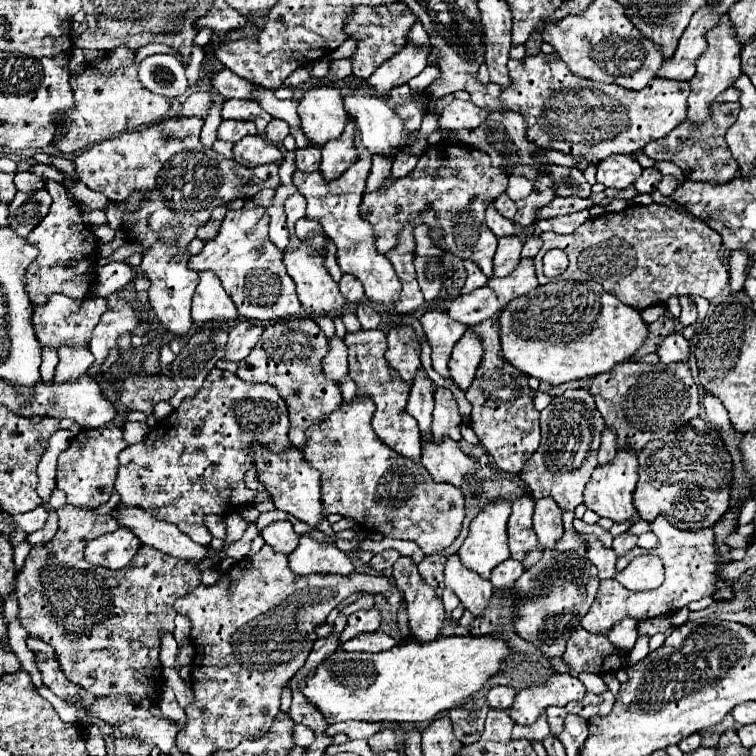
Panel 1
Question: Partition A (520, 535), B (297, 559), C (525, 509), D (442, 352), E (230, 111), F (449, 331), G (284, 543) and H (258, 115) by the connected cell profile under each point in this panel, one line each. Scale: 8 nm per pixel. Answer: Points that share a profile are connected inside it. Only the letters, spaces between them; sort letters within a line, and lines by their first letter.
A C
B
D F
E H
G

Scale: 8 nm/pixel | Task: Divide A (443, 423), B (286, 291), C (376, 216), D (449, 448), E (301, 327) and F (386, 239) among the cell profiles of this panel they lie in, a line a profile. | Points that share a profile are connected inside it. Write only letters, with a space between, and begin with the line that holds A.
A
B
C F
D
E

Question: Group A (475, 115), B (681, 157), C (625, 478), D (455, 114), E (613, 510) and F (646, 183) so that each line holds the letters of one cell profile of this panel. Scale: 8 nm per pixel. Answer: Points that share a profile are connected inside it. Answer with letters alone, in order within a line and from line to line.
A D
B
C E
F

